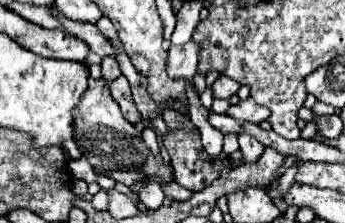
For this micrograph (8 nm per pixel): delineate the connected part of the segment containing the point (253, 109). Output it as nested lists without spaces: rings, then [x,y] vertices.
[[[248,98],[248,100],[240,100],[238,104],[230,106],[228,114],[230,114],[232,118],[238,118],[238,120],[246,120],[246,122],[260,124],[262,120],[268,120],[270,110],[268,110],[266,106],[256,104],[252,98]]]

